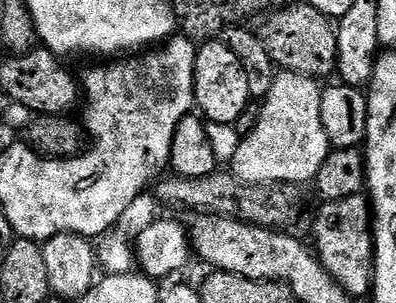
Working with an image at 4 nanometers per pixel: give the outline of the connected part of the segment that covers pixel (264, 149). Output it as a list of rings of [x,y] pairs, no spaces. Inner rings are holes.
[[[277,71],[270,90],[262,98],[258,122],[248,136],[243,137],[238,146],[238,154],[230,162],[230,171],[243,184],[263,184],[265,186],[283,186],[298,184],[301,186],[315,181],[322,162],[326,162],[330,145],[326,130],[322,126],[321,85],[313,77],[297,72]]]

